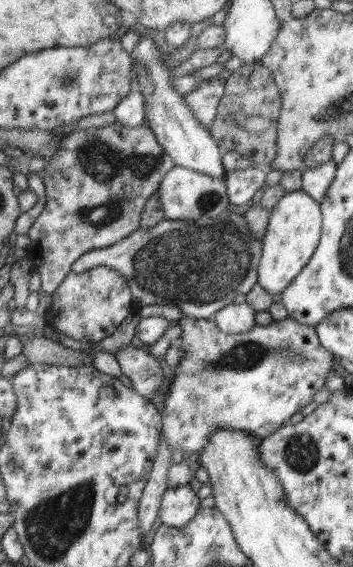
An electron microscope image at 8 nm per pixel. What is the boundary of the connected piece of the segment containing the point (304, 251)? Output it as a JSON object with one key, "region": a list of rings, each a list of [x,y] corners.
{"region":[[[301,189],[285,192],[270,212],[266,233],[261,243],[257,283],[271,294],[282,293],[316,251],[322,226],[323,215],[319,202]]]}

